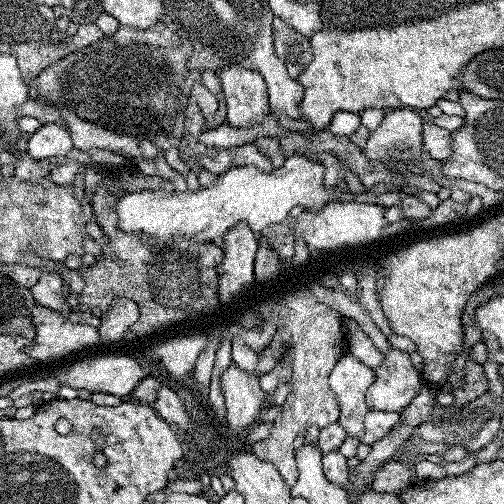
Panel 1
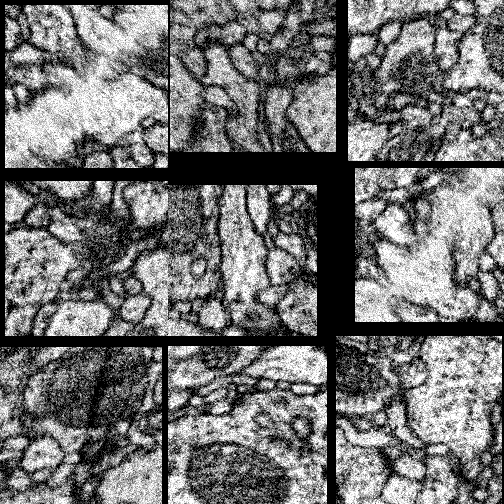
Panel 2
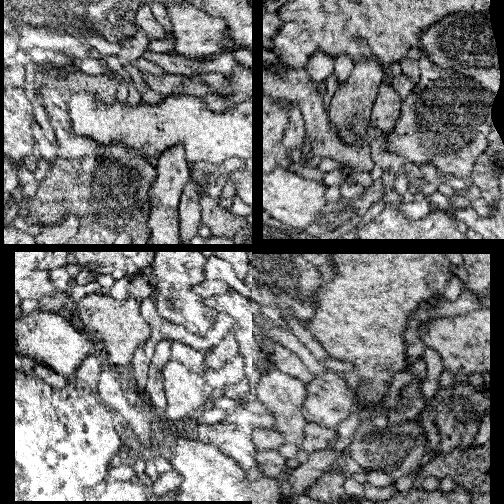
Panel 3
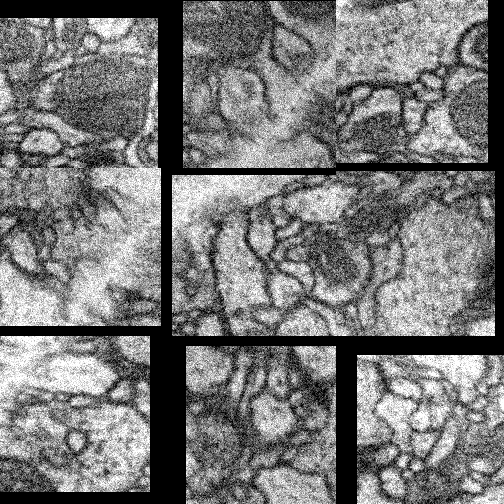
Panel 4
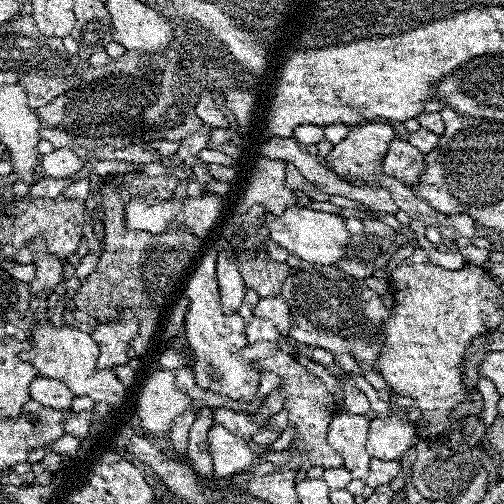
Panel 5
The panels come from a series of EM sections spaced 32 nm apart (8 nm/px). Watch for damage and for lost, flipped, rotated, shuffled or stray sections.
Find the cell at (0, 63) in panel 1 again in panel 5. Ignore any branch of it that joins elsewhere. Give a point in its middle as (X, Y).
(19, 127)

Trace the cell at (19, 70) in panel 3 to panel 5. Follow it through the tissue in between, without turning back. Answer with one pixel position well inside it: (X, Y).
(80, 190)

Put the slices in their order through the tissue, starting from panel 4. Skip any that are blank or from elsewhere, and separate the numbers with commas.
4, 2, 1, 3, 5

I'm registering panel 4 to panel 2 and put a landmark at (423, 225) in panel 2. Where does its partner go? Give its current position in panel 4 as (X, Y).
(45, 251)

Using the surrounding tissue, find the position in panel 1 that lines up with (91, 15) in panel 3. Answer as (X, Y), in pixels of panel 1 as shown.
(148, 106)

